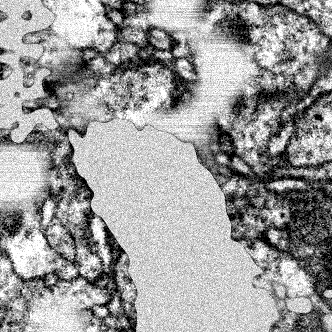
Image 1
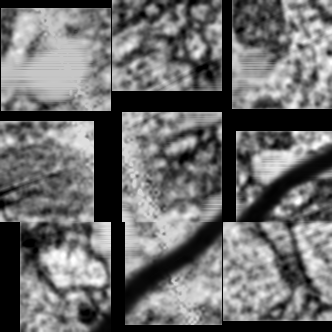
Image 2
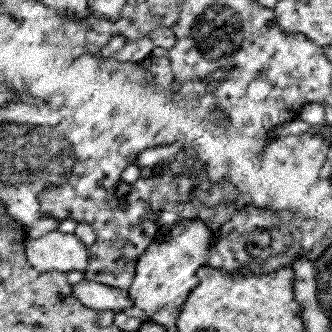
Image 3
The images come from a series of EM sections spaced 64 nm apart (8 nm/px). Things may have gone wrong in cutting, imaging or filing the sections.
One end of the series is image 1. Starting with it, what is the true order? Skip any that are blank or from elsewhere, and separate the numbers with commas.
1, 3, 2

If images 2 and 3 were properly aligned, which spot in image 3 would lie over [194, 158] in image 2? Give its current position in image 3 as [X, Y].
[169, 171]

